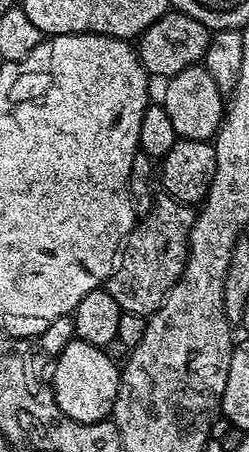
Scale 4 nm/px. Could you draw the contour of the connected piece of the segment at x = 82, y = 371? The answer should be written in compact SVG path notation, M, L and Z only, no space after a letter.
M77 338L62 347L62 352L52 364L52 387L56 402L65 416L81 424L94 424L113 413L118 397L120 368L119 365L114 365L110 354L109 351L85 344Z

